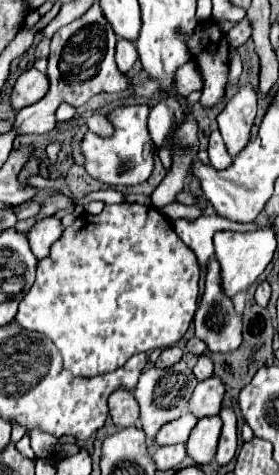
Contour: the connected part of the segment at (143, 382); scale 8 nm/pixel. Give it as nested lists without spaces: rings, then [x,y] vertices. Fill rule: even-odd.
[[[187,356],[171,368],[165,368],[165,370],[149,368],[141,374],[133,394],[135,394],[135,400],[139,402],[141,426],[143,426],[143,432],[149,440],[155,438],[155,434],[159,432],[159,428],[163,424],[167,424],[171,420],[177,420],[183,412],[187,412],[187,400],[189,400],[195,386],[197,386],[197,378],[191,372],[191,364],[187,362]],[[183,392],[185,392],[185,396],[183,396]]]

